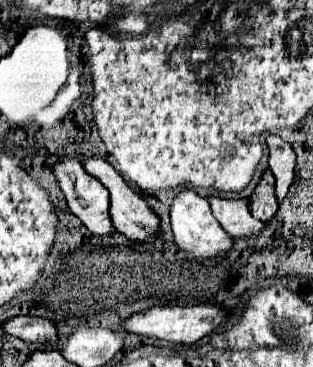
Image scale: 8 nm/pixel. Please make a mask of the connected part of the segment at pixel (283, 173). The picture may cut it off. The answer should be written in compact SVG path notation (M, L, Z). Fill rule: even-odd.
M273 134L267 136L267 146L269 146L269 168L277 178L275 184L277 198L283 200L295 178L295 152L291 144Z

